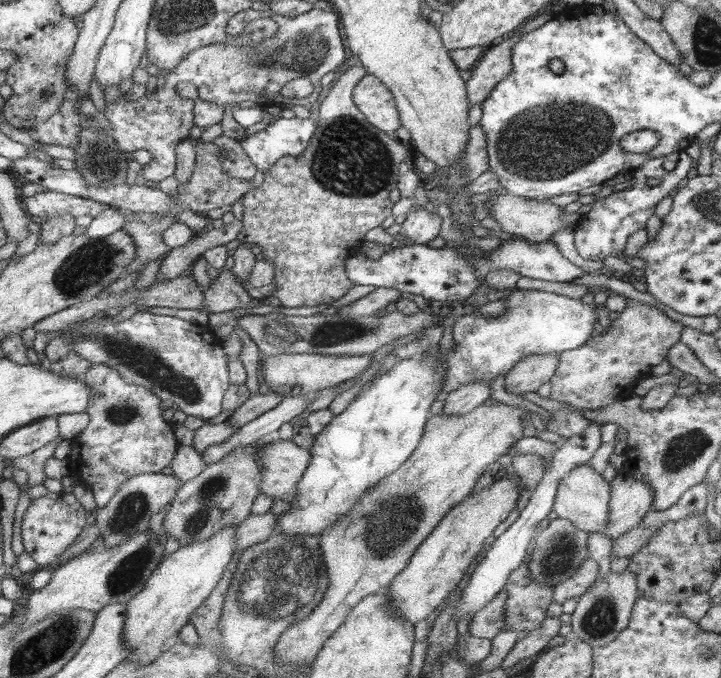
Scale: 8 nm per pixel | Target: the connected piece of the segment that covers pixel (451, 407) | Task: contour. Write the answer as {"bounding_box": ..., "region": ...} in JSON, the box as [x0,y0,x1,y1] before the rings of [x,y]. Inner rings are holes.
{"bounding_box":[442,382,490,417],"region":[[[469,382],[455,388],[451,394],[446,394],[442,413],[448,417],[460,417],[472,412],[490,396],[489,385],[488,382]]]}

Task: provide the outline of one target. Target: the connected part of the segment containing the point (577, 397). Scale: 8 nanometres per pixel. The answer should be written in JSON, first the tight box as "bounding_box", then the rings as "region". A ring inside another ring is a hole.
{"bounding_box":[549,300,684,411],"region":[[[634,300],[630,301],[628,307],[619,315],[611,322],[610,327],[604,328],[602,335],[594,334],[591,341],[582,348],[558,353],[558,364],[553,377],[549,380],[552,384],[550,398],[573,409],[592,411],[604,409],[616,401],[623,400],[633,394],[633,387],[638,378],[648,374],[654,366],[658,366],[666,358],[670,346],[674,346],[680,340],[684,330],[682,324],[674,322],[666,314]]]}

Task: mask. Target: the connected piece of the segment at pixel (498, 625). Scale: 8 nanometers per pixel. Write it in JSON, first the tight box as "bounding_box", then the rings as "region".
{"bounding_box":[467,590,508,642],"region":[[[501,590],[498,596],[489,602],[482,610],[473,615],[469,623],[467,634],[478,638],[485,638],[489,642],[504,628],[504,607],[508,595]]]}

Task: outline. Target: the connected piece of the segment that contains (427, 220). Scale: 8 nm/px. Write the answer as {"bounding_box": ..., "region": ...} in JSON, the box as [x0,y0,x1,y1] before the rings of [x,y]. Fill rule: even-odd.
{"bounding_box":[401,208,441,245],"region":[[[421,208],[408,213],[402,223],[401,237],[410,237],[416,244],[427,245],[440,234],[441,218],[438,213],[428,212]]]}

